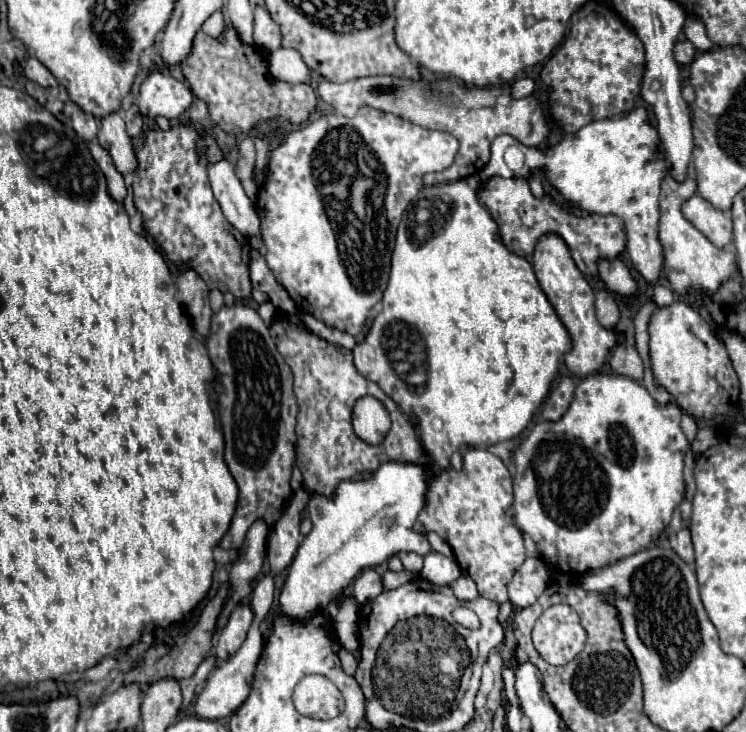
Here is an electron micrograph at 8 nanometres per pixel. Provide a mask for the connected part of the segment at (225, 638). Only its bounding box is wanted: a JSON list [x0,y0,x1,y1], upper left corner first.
[216,603,254,661]

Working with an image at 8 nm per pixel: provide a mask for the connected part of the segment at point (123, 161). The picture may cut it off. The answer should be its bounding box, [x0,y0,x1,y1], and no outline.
[96,113,136,173]

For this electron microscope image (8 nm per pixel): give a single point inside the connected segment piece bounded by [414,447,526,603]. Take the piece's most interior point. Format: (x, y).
(467, 508)

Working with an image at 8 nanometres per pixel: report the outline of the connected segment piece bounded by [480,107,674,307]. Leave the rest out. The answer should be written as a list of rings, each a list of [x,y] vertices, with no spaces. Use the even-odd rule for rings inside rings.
[[[634,109],[630,115],[612,116],[606,119],[595,120],[588,125],[584,125],[580,131],[576,131],[574,135],[566,135],[560,143],[556,145],[546,145],[546,147],[528,147],[526,149],[526,163],[524,167],[516,173],[510,171],[504,163],[504,151],[508,145],[514,145],[516,139],[510,135],[498,135],[492,143],[492,157],[488,161],[488,165],[482,169],[480,179],[486,181],[494,175],[500,177],[524,177],[528,179],[536,169],[546,173],[546,181],[558,189],[562,193],[562,197],[574,205],[580,207],[588,213],[598,213],[598,215],[618,215],[624,219],[625,232],[627,237],[626,252],[630,253],[630,259],[634,263],[634,267],[640,271],[640,275],[654,287],[654,301],[658,307],[666,307],[674,301],[672,291],[660,291],[660,283],[658,283],[658,273],[662,267],[662,247],[658,241],[658,195],[660,195],[660,183],[666,177],[666,161],[664,155],[660,151],[658,155],[658,133],[654,127],[648,125],[648,115],[646,111]]]

